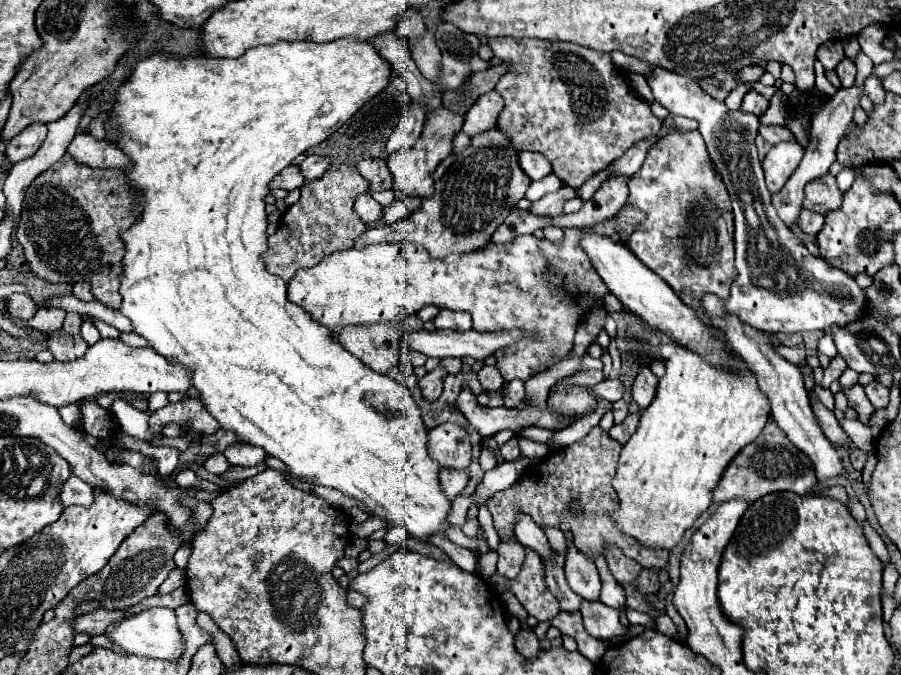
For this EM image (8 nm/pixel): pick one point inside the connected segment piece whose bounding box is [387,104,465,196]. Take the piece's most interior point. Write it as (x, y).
(412, 168)

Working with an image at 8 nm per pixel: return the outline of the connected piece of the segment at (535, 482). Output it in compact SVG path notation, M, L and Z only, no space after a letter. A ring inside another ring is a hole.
M595 426L583 440L551 452L543 460L543 466L539 470L531 466L517 484L513 484L509 490L497 492L493 498L487 500L495 530L501 538L513 538L513 524L519 512L527 512L541 528L555 526L563 532L571 530L575 546L587 556L603 554L603 546L611 542L617 544L625 556L637 560L643 568L663 568L667 564L669 552L641 548L635 540L625 536L611 518L611 512L619 508L617 492L611 486L619 452L621 444L599 426Z

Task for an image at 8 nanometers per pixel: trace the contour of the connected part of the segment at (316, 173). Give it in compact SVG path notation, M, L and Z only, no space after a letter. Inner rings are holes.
M307 156L307 158L299 164L299 170L301 170L305 182L311 182L311 180L321 178L327 168L329 168L329 160L323 158L323 156Z

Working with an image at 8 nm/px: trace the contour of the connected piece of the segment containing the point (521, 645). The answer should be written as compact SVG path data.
M531 628L523 630L515 636L515 648L525 656L525 658L535 658L539 652L539 640Z

